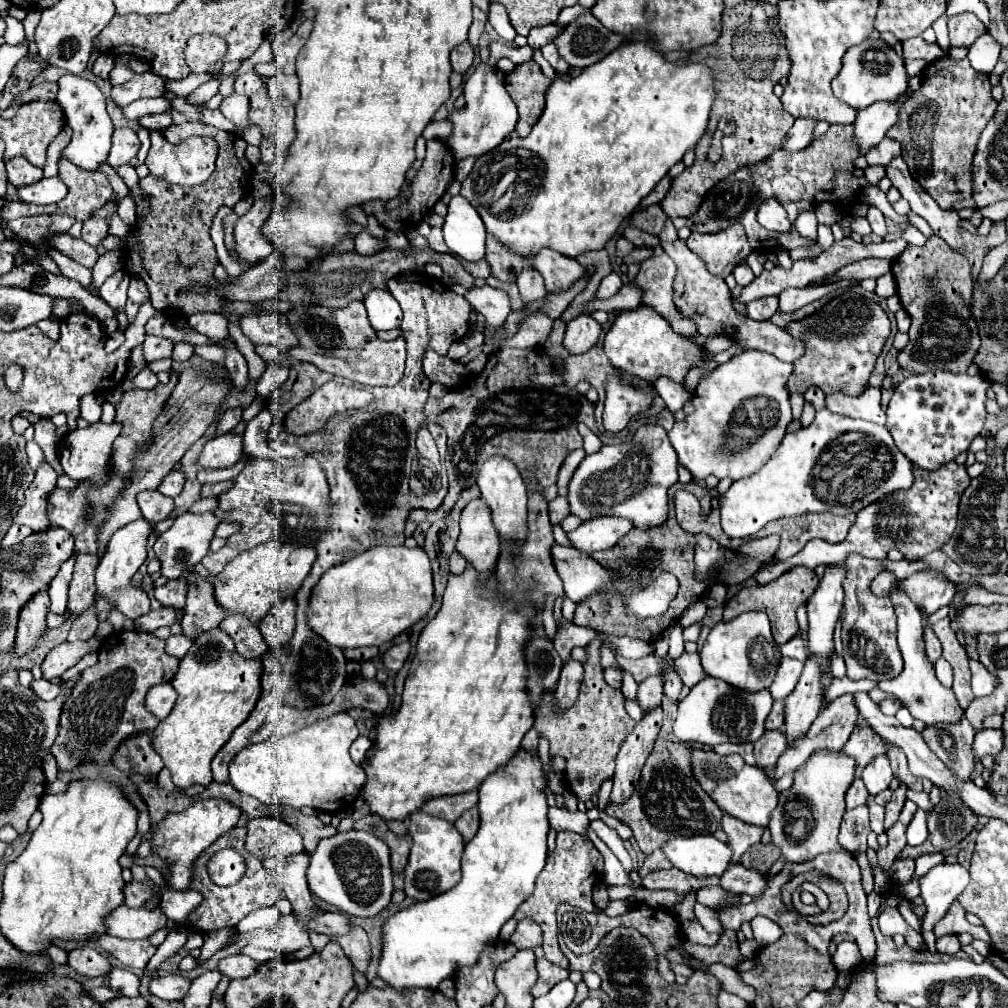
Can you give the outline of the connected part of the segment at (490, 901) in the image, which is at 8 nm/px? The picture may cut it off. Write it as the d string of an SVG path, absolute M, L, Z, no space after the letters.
M519 749L517 755L507 763L507 767L503 765L503 767L497 769L497 773L487 775L487 779L485 779L485 781L481 783L481 787L479 787L481 827L479 827L477 835L475 835L471 841L465 843L465 851L463 851L463 857L461 857L461 867L463 867L463 877L461 877L461 881L459 881L453 889L449 889L449 891L445 891L445 893L441 893L441 895L429 899L429 901L415 903L415 905L411 905L411 907L407 907L407 909L399 911L399 913L395 913L393 917L387 919L387 923L383 925L383 953L381 953L381 961L379 961L379 977L381 977L381 979L385 979L385 981L387 981L391 987L395 987L395 989L413 989L413 987L437 989L437 985L439 985L443 979L447 979L449 975L453 975L457 969L467 967L467 965L473 965L473 963L479 959L481 951L491 943L491 939L497 939L497 937L499 937L499 931L501 931L503 923L505 923L509 917L513 917L515 911L517 911L517 907L533 893L533 889L535 889L535 879L539 877L539 873L541 873L543 867L545 867L545 859L547 859L547 833L549 833L549 821L547 821L547 809L549 809L549 805L547 805L545 787L547 787L547 781L545 781L543 763L541 763L541 759L539 759L539 753L533 753L533 751L527 751L527 749Z

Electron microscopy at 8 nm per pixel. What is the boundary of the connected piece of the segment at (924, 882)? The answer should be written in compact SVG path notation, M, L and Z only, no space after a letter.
M959 863L935 865L919 879L919 895L927 905L927 915L923 917L923 939L929 945L929 951L935 951L933 925L949 911L951 903L961 895L967 883L969 871Z

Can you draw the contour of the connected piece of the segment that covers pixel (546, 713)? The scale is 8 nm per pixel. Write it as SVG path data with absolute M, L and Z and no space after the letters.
M593 639L587 645L589 659L583 665L585 677L581 683L579 697L571 709L563 713L563 717L557 717L549 709L551 697L545 695L537 713L535 713L535 729L539 735L545 735L551 745L551 755L561 755L567 759L565 769L565 785L577 795L581 801L589 801L591 795L597 795L601 783L607 777L613 777L615 770L615 758L621 744L628 732L633 729L636 722L625 710L625 697L620 689L613 689L603 679L603 667L601 667L601 639Z

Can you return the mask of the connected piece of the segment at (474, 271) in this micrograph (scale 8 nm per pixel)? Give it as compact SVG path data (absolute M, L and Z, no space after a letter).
M483 259L483 261L477 261L477 263L467 263L467 265L463 265L473 277L481 277L481 279L487 279L489 277L489 265L487 265L487 261Z

